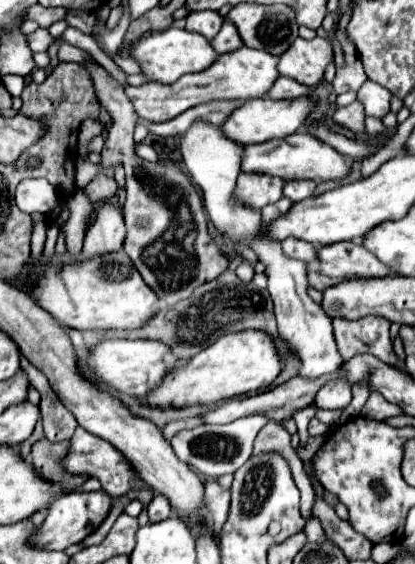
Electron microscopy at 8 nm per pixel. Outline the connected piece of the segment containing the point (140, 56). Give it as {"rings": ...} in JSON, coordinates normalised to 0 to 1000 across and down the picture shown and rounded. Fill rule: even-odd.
{"rings":[[[407,48],[388,59],[364,59],[335,73],[316,76],[311,98],[335,112],[340,129],[354,137],[354,144],[398,147],[398,151],[422,147],[436,133],[494,126],[523,105],[518,90],[508,90],[508,76],[499,69],[489,69],[484,62],[455,59],[446,51],[431,51],[431,48]]]}

